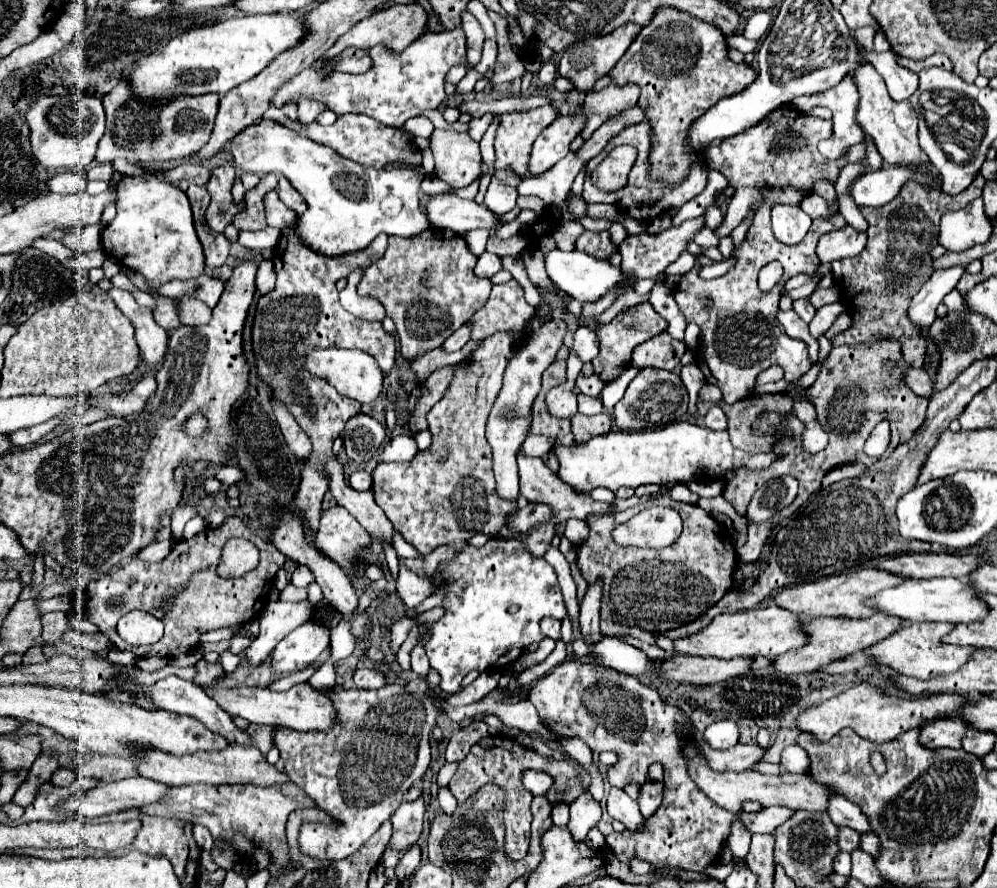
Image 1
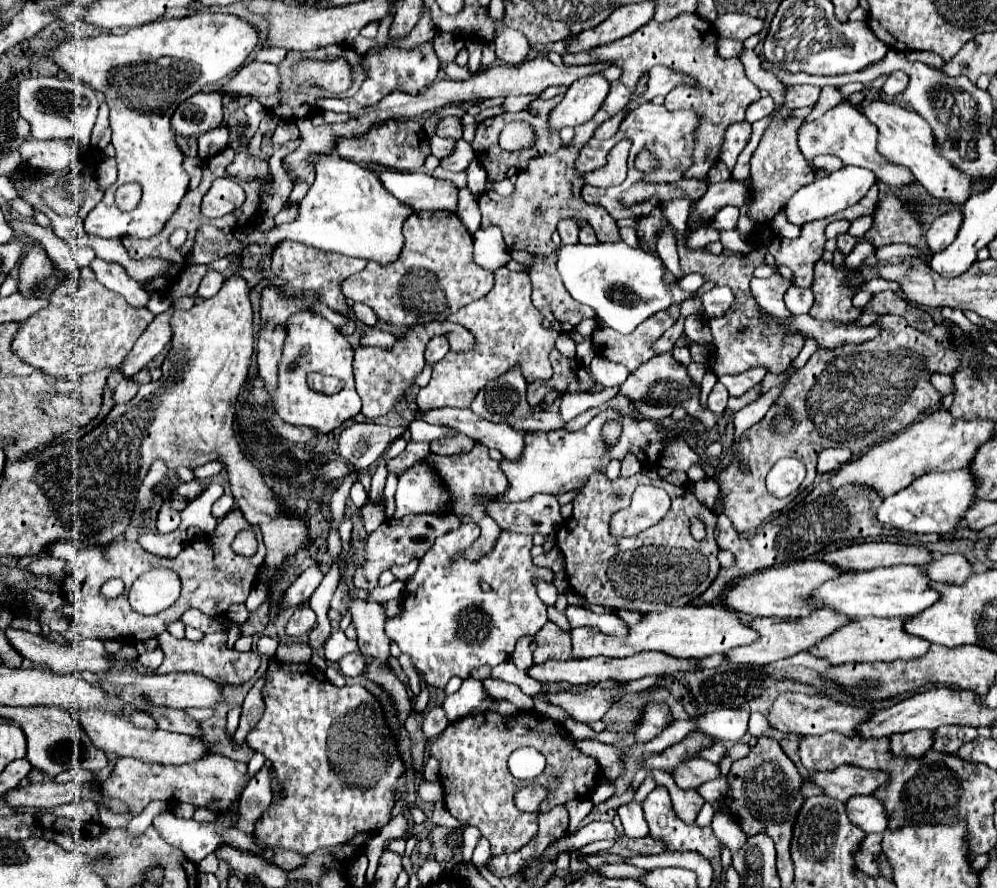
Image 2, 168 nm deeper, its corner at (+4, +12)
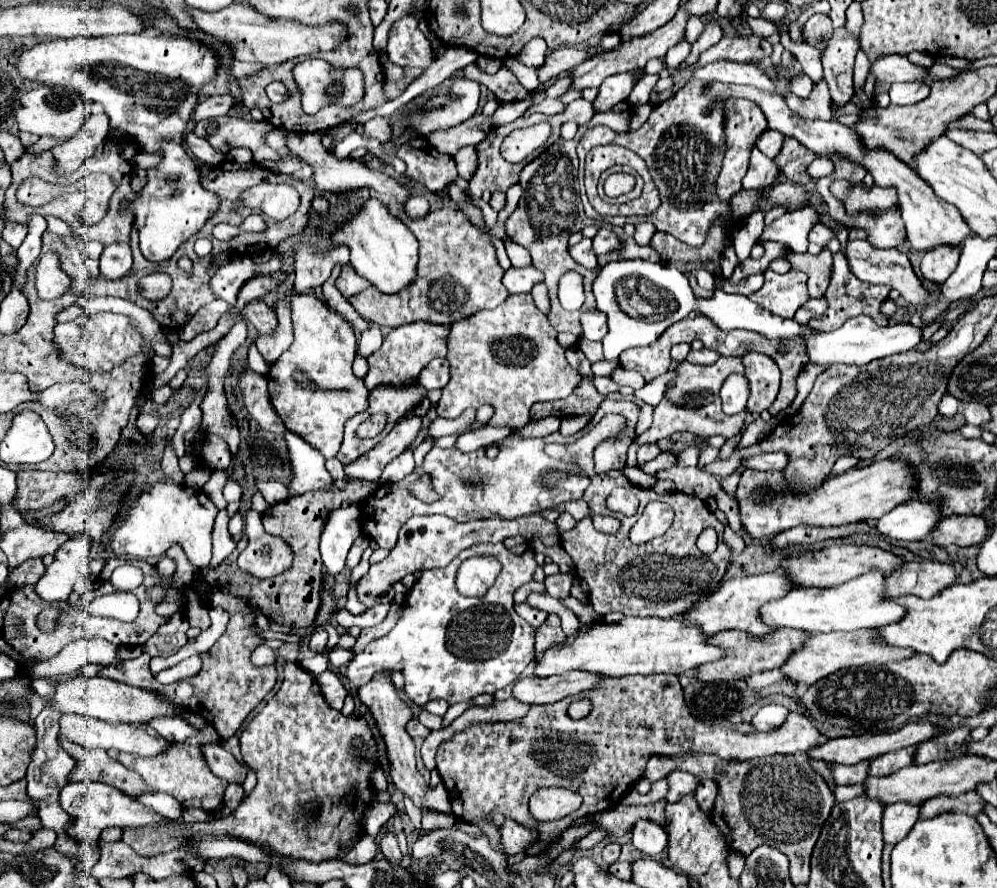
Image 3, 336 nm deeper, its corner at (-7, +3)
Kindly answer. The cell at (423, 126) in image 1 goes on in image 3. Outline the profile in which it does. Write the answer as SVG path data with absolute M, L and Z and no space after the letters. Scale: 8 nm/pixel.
M531 99L499 105L492 116L495 126L498 127L515 121L521 117L531 106Z

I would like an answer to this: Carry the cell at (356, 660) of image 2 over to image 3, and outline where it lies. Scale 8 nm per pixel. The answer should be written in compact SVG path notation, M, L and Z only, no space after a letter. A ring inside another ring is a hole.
M476 543L476 547L460 551L460 555L456 555L456 559L448 567L422 571L420 579L414 583L412 591L408 593L402 605L402 615L396 627L386 637L380 637L368 643L366 649L360 651L350 661L350 665L346 667L348 681L354 687L362 687L378 671L401 671L405 678L404 689L416 705L426 705L432 699L444 699L450 705L454 705L460 701L470 701L482 693L496 693L498 689L516 681L516 677L524 671L524 667L534 659L534 633L532 633L532 627L522 617L516 615L512 595L520 585L532 581L536 567L538 563L528 543L520 543L516 545L516 549L506 549L502 543L496 543L496 545ZM480 553L498 557L498 561L502 563L502 573L498 575L496 583L490 587L486 597L482 599L462 597L454 587L456 569L464 559L468 559L470 555L480 555Z

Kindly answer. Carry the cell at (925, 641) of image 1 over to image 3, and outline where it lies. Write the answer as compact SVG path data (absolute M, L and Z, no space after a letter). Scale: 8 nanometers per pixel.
M860 629L860 631L834 631L834 633L816 633L812 639L796 653L790 655L790 659L782 665L782 671L786 677L790 677L796 683L816 683L818 679L832 675L832 671L840 671L844 667L862 667L862 665L884 665L884 663L894 663L900 659L912 657L916 651L910 649L900 649L900 647L888 647L888 643L880 643L876 639L874 629Z

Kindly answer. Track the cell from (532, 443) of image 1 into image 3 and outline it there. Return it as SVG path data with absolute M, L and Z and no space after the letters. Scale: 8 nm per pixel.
M669 370L660 377L646 383L643 388L636 390L634 395L647 404L657 406L663 398L667 380L674 379L675 375L674 371Z

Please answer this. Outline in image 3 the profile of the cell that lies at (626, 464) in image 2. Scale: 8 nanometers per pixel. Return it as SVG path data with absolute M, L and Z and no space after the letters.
M644 443L640 449L638 449L638 465L644 465L648 461L652 461L652 457L656 457L660 453L658 445L656 443Z

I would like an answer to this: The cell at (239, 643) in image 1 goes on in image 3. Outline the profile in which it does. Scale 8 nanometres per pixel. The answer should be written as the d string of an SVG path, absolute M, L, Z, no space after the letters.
M260 645L260 647L256 649L256 653L252 653L252 661L254 661L256 665L274 665L276 653L274 653L270 647Z

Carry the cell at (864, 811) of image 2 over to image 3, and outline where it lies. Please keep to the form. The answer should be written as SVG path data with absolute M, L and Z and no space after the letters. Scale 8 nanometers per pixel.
M892 803L884 809L882 815L882 829L884 829L884 843L896 845L900 843L908 831L918 821L918 807L910 803Z

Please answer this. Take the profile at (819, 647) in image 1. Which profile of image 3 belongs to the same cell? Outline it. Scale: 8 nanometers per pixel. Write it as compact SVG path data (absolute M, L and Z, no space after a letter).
M788 627L764 637L748 635L744 631L720 631L712 635L710 643L726 649L726 657L698 667L698 679L700 681L730 681L730 679L744 679L754 673L776 669L780 667L780 663L784 663L784 659L788 659L788 655L792 655L792 651L798 651L804 645L804 639L810 639L810 637L812 635L804 635L804 631L788 631Z

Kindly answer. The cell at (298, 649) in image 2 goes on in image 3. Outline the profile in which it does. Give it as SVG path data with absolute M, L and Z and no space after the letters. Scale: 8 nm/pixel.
M356 481L356 483L348 483L344 491L338 489L330 489L330 491L314 491L314 493L304 493L298 497L290 497L282 503L272 505L270 509L264 511L262 515L262 523L266 527L268 533L276 533L276 537L282 537L292 553L294 553L294 561L292 567L288 571L284 571L282 575L270 577L270 579L256 579L244 571L238 569L236 559L238 553L242 551L242 547L246 545L246 537L242 537L238 541L236 551L224 559L218 567L212 567L208 571L200 571L200 575L208 581L212 579L214 585L220 587L230 587L230 593L237 597L249 597L251 604L258 606L259 611L264 615L276 619L278 625L286 625L292 629L292 633L296 633L302 627L310 627L314 623L318 605L320 605L320 579L322 579L322 559L320 559L320 527L324 527L324 515L328 515L328 511L334 511L336 507L340 507L340 503L344 499L352 501L352 503L362 503L364 499L368 499L368 495L372 495L372 491L376 491L378 483L372 481Z

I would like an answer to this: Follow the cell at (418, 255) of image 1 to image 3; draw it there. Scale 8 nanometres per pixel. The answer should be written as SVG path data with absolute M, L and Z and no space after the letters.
M444 207L430 211L420 219L402 217L402 221L420 243L418 275L408 287L404 287L404 291L398 291L396 295L382 295L376 287L368 287L366 291L354 295L350 303L366 321L382 327L400 327L412 321L452 325L474 315L476 311L498 307L510 295L502 285L504 269L498 265L494 247L462 211Z

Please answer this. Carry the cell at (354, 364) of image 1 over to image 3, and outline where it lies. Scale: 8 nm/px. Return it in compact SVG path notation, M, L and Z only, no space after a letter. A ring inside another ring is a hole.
M314 295L292 297L292 323L292 345L268 371L270 399L288 431L300 435L326 459L332 459L340 451L346 421L369 408L369 391L364 381L352 373L352 361L356 357L354 329L344 317L318 301ZM294 369L308 373L310 381L314 381L318 389L312 391L304 385L298 385L292 379Z

